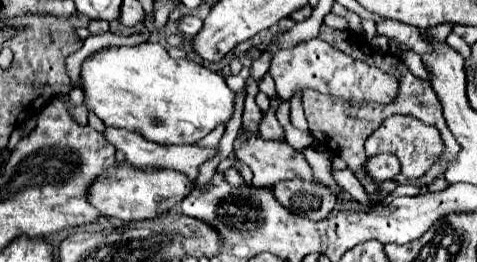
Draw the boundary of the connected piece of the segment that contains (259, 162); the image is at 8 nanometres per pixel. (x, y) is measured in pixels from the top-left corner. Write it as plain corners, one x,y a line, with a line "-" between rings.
241,134
235,140
235,156
245,162
251,170
253,170
253,180
251,184
255,186
273,186
279,180
287,180
287,178
301,178
305,182
311,182
315,186
321,188
329,188
325,184
321,184
319,180
315,180
313,176
313,168
309,166
309,162
305,160
305,156
301,152
297,152
293,146
289,146
287,142
265,142
263,138
243,138

